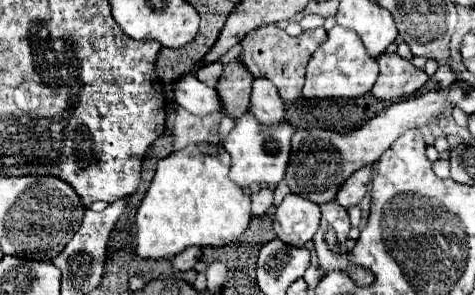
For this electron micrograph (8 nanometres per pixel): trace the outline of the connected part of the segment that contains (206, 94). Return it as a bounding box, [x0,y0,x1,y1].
[173,73,223,115]

